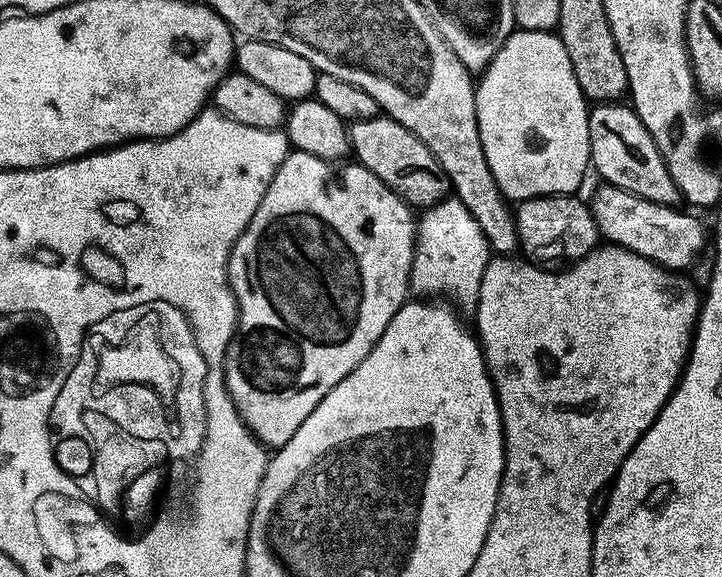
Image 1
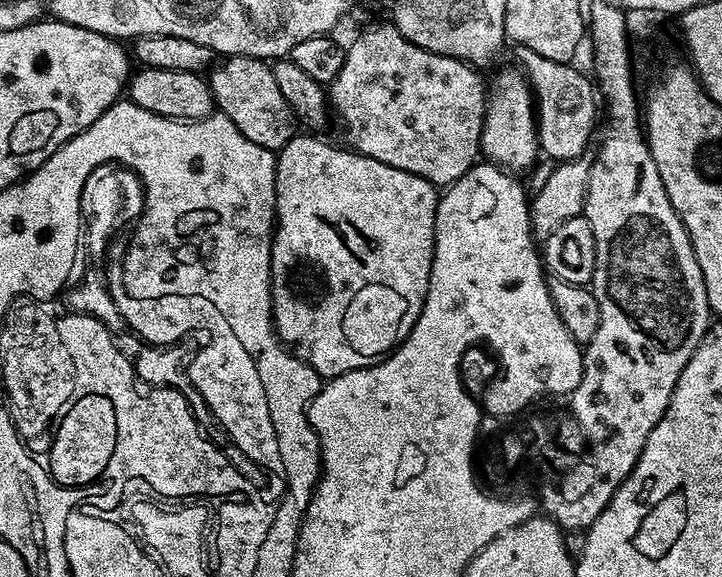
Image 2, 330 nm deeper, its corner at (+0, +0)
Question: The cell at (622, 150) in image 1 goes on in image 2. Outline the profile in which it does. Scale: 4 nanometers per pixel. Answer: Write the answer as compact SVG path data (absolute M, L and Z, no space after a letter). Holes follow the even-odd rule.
M517 47L516 60L521 64L534 97L536 109L536 136L540 140L540 152L548 155L552 162L579 160L585 155L592 131L597 131L598 93L593 81L583 76L571 63L554 62L534 54L534 50Z

